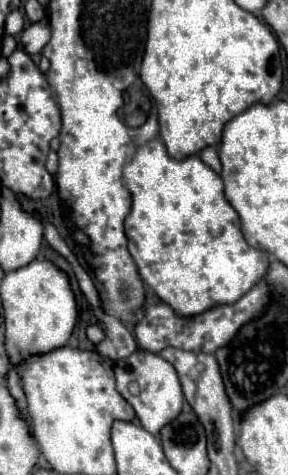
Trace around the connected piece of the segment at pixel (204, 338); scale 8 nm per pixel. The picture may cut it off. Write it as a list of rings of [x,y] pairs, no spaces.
[[[264,282],[254,286],[236,304],[216,306],[194,318],[178,318],[172,312],[172,308],[168,308],[166,304],[148,306],[144,310],[144,318],[134,326],[134,336],[136,336],[138,346],[148,352],[160,352],[166,346],[174,346],[180,350],[192,350],[192,352],[216,352],[220,344],[228,344],[228,340],[232,340],[232,336],[236,334],[236,328],[240,328],[244,320],[252,320],[252,316],[260,312],[260,304],[264,304]]]

